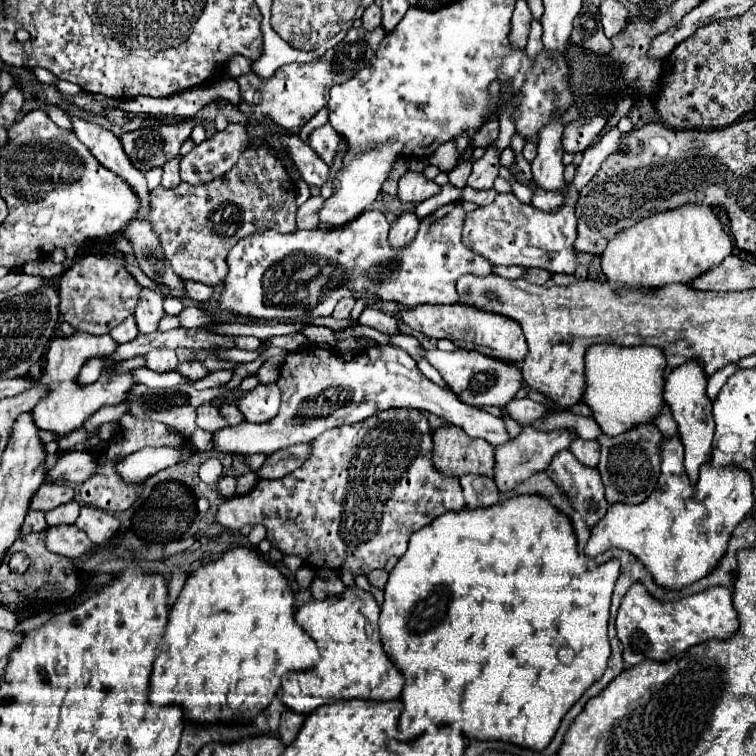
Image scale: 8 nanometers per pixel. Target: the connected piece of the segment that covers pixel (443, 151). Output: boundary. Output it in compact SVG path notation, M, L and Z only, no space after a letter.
M463 131L463 133L457 135L455 139L443 143L443 145L429 157L429 161L431 161L433 165L437 165L441 171L451 171L451 169L455 167L455 161L457 161L457 157L459 157L459 153L467 147L467 143L469 143L469 137L467 137L467 133Z

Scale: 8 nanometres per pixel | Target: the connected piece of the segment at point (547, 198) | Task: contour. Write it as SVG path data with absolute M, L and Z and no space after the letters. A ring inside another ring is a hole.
M533 179L529 183L529 189L533 191L533 205L541 211L553 211L557 207L561 207L561 201L563 201L563 193L561 191L547 191L543 187L539 187Z

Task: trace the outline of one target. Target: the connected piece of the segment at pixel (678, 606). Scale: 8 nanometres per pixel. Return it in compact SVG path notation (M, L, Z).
M635 581L621 601L617 613L617 637L623 645L623 659L629 667L643 659L667 661L689 647L711 637L725 639L737 631L737 611L731 601L731 589L715 585L679 601L663 603L655 599L641 581Z

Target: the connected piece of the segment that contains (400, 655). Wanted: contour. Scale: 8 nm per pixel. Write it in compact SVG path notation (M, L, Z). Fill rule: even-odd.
M537 493L513 495L491 507L479 507L479 509L465 507L461 511L447 511L445 515L439 515L433 523L429 523L421 531L415 531L411 535L407 553L397 561L395 569L389 575L389 581L385 585L385 601L381 605L381 617L379 617L383 647L405 677L405 687L401 693L404 707L399 717L397 739L409 741L431 727L437 727L441 723L453 723L453 727L465 731L465 735L469 735L471 739L481 739L481 741L503 739L535 751L545 749L553 739L555 731L559 729L559 723L565 717L565 713L579 701L585 689L589 689L603 675L607 667L607 659L611 653L607 639L607 621L609 621L611 595L617 577L619 577L619 559L609 559L607 563L591 565L587 555L583 555L577 549L577 537L571 519L565 513L561 513L547 497ZM561 647L571 647L577 653L569 665L557 659L557 651Z

